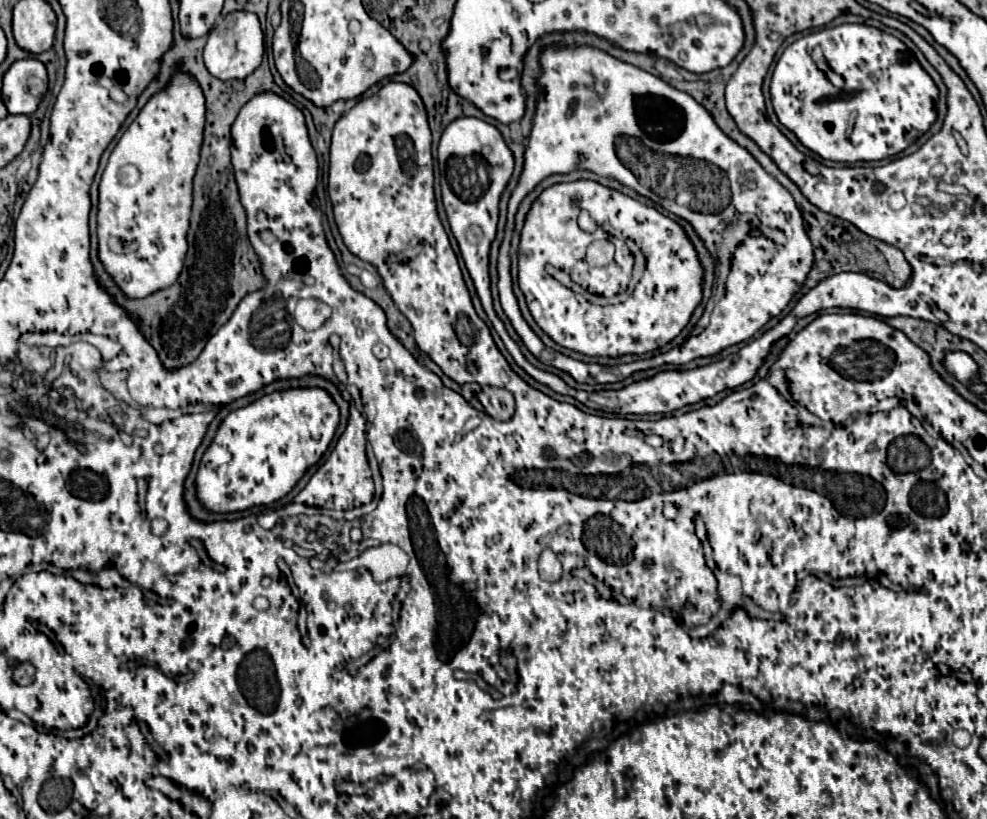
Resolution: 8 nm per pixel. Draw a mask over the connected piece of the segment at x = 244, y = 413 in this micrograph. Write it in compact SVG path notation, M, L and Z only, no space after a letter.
M321 387L275 391L231 411L197 471L195 489L201 505L211 513L235 513L279 501L323 457L337 425L339 407Z

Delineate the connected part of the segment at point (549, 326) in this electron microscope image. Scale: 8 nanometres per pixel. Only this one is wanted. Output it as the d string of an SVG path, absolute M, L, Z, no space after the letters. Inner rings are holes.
M573 181L573 183L559 183L559 185L545 189L533 203L533 207L525 219L521 243L519 243L519 287L527 299L527 305L533 313L535 321L555 343L559 343L567 349L579 351L583 355L591 355L591 357L619 357L619 355L627 355L627 353L643 355L643 353L655 351L659 347L665 347L689 323L691 313L701 303L701 297L703 297L703 267L701 267L697 253L695 253L693 245L689 243L685 231L673 219L661 215L653 207L647 207L647 205L643 205L615 189L607 189L595 181ZM581 209L589 211L589 215L593 215L593 219L599 227L609 223L623 237L633 239L647 257L647 267L645 267L643 277L633 289L633 295L625 303L617 303L617 305L591 303L587 297L567 289L565 285L561 285L555 277L551 277L545 271L545 263L551 263L553 267L569 273L575 283L585 285L590 294L602 297L617 295L627 287L634 257L621 239L609 236L615 246L614 259L609 267L597 269L597 267L589 267L585 263L585 249L589 245L589 235L583 229L579 229L575 223Z

